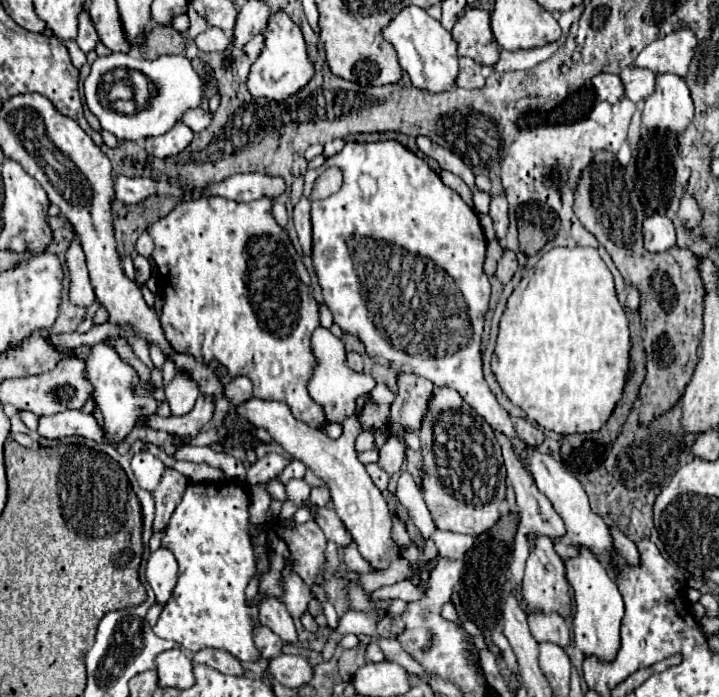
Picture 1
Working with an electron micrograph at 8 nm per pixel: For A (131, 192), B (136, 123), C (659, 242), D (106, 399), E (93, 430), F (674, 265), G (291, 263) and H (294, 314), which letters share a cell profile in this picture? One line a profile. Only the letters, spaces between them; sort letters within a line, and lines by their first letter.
A
B
C
D
E
F
G H

